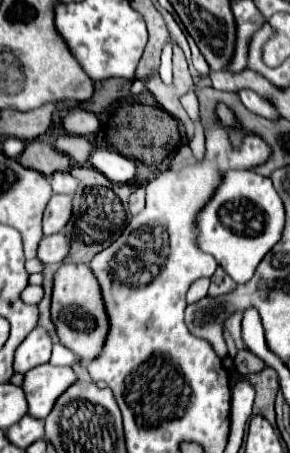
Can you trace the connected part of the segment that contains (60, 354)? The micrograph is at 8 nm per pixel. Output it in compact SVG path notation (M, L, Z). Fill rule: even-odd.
M61 343L53 345L53 353L51 353L51 359L49 359L51 365L73 365L75 361L77 361L75 355L69 349L65 349Z

